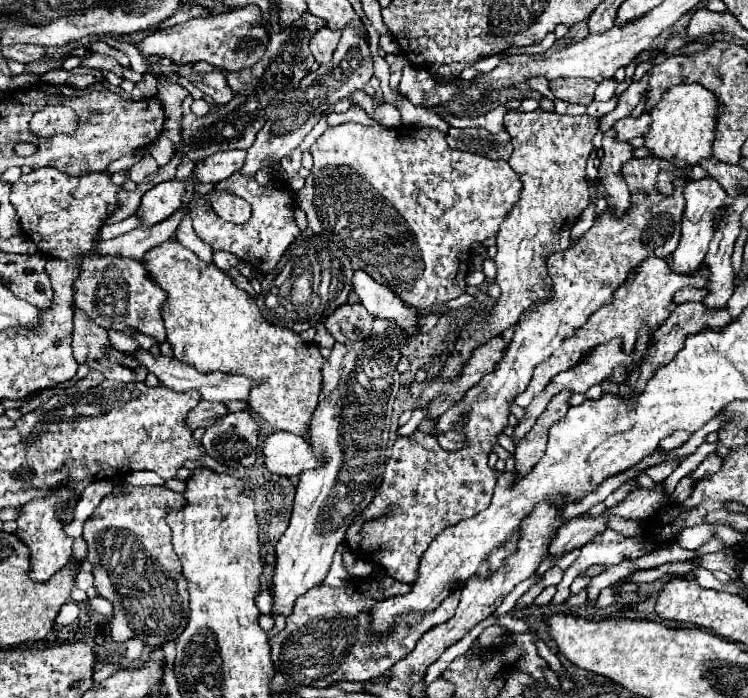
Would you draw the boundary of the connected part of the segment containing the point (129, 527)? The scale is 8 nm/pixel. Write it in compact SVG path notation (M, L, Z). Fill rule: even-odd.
M121 484L121 487L114 487L114 491L100 501L92 517L84 523L84 535L88 539L86 559L92 565L96 593L114 605L114 615L108 621L114 643L124 643L136 637L144 645L156 649L166 641L174 641L184 631L190 613L190 595L182 575L180 559L172 549L172 531L166 523L168 511L182 509L184 505L186 499L182 493L170 491L164 486Z

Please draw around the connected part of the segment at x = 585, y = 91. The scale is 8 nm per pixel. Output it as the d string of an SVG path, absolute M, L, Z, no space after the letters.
M554 79L550 81L550 89L556 95L556 99L578 103L578 105L590 105L594 99L596 89L594 79Z

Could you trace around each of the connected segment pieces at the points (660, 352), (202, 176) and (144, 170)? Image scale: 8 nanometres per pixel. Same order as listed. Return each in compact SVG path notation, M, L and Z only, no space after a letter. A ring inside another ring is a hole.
M682 303L682 305L678 305L678 307L672 311L672 315L670 315L670 317L654 331L654 335L652 335L650 347L648 347L646 357L644 357L644 361L642 361L642 367L640 367L638 383L634 385L634 397L644 391L646 381L652 377L654 371L658 371L662 365L670 363L670 361L674 359L674 355L678 353L678 349L682 349L684 339L686 339L688 335L700 333L700 331L704 331L706 327L710 327L710 329L722 329L722 327L730 325L730 321L732 321L732 319L730 319L730 313L728 313L726 309L722 309L722 313L710 313L710 309L706 309L702 303Z
M222 151L214 153L194 165L194 181L196 183L220 183L230 177L234 171L240 171L246 161L246 151Z
M144 151L142 153L142 159L134 165L134 167L130 167L130 179L134 181L134 183L140 183L144 177L148 177L150 173L154 173L158 169L158 165L156 165L156 161L154 161L154 157L148 153L148 151Z

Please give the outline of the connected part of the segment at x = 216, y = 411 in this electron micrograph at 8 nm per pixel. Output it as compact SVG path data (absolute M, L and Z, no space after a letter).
M200 401L200 405L194 407L194 413L190 413L190 427L208 427L220 417L228 415L228 409L224 403L210 403L210 401Z

